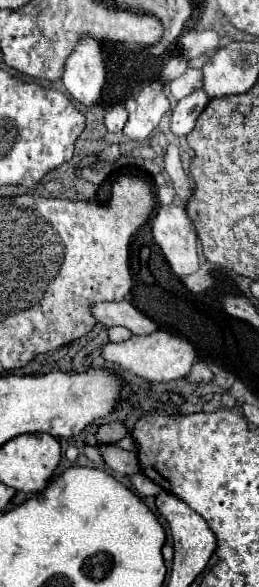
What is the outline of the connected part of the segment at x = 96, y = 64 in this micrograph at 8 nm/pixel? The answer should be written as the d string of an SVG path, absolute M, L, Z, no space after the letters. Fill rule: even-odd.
M82 38L66 60L64 78L66 90L84 106L96 106L106 84L102 48L94 38Z

